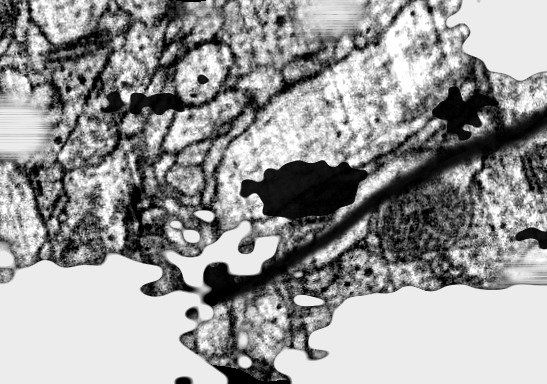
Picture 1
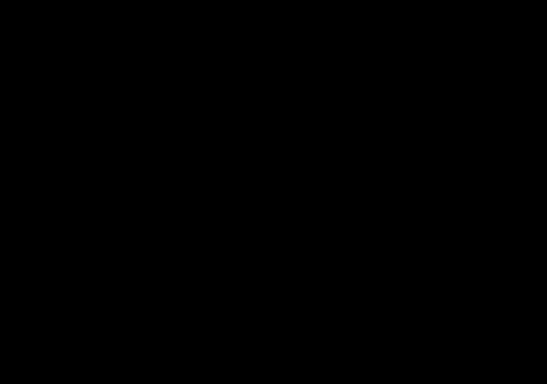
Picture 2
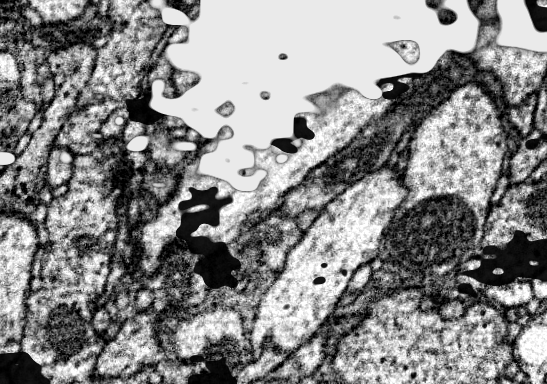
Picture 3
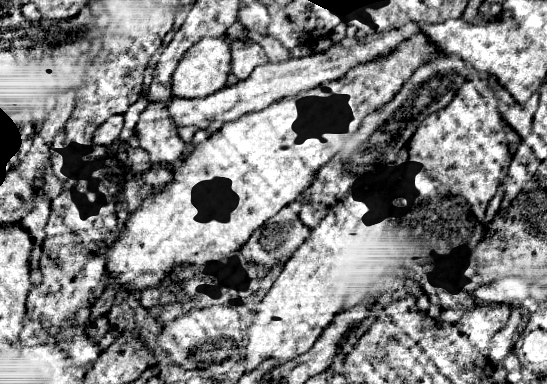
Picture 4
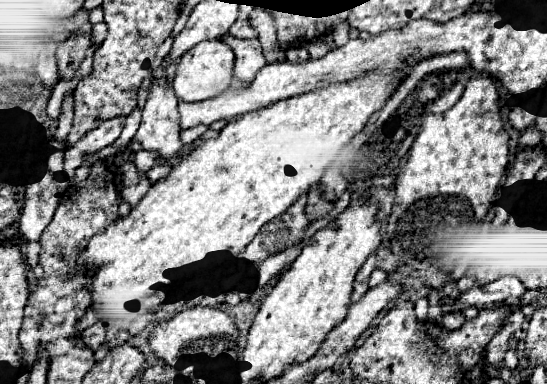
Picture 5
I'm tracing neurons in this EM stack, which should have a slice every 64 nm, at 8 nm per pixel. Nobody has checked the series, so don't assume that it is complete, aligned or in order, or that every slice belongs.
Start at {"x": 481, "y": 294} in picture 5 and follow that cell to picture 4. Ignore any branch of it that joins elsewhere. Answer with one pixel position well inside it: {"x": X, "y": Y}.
{"x": 505, "y": 291}

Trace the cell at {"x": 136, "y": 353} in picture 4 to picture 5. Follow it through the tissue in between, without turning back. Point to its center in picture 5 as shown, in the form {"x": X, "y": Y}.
{"x": 111, "y": 376}

